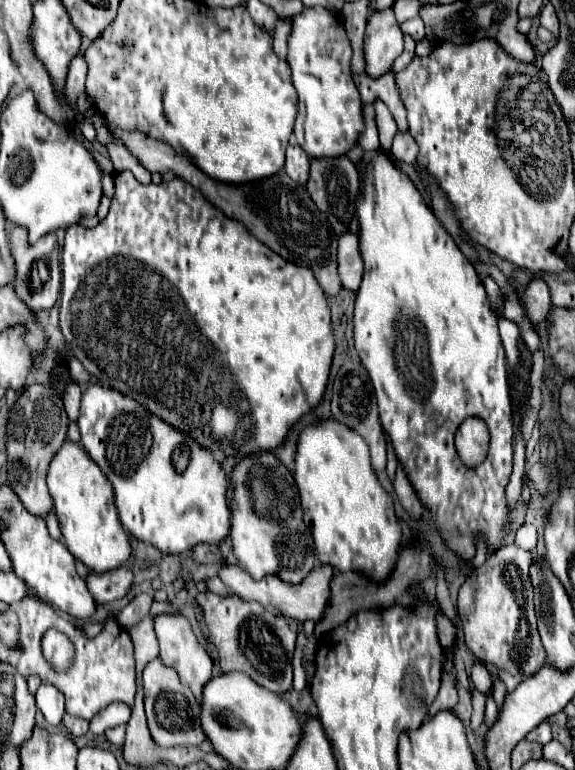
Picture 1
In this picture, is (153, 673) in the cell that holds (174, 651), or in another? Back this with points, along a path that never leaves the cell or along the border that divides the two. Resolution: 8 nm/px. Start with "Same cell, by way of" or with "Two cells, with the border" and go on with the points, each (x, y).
Two cells, with the border (159, 657), (166, 666), (174, 668), (182, 684), (190, 689), (196, 700), (200, 701)

